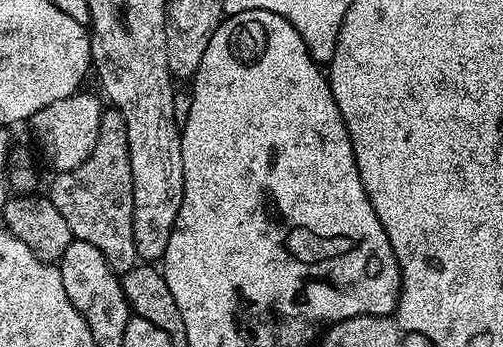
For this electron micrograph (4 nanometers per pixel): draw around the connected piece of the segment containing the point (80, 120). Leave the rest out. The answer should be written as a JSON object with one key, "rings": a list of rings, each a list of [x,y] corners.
{"rings":[[[78,91],[66,99],[56,100],[50,106],[37,111],[29,120],[29,127],[32,127],[42,146],[42,153],[55,167],[56,172],[65,172],[81,166],[97,142],[103,103],[99,97],[97,99],[85,92]]]}

